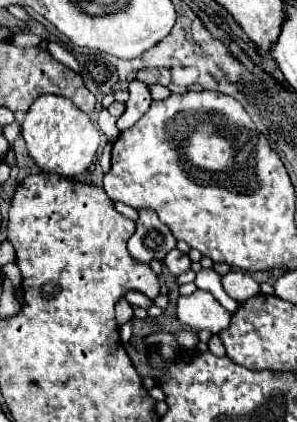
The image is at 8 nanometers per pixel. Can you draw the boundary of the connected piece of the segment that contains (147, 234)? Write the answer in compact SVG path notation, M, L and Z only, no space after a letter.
M139 209L137 231L129 239L129 253L143 263L151 259L165 259L165 255L175 247L175 237L171 229L159 221L157 213L151 209Z

